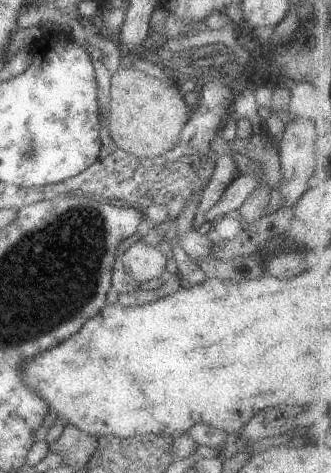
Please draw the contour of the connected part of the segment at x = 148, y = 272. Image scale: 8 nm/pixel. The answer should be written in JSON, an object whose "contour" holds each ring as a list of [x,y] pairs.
{"contour":[[[137,241],[120,258],[124,273],[139,284],[165,276],[167,258],[157,246]]]}

